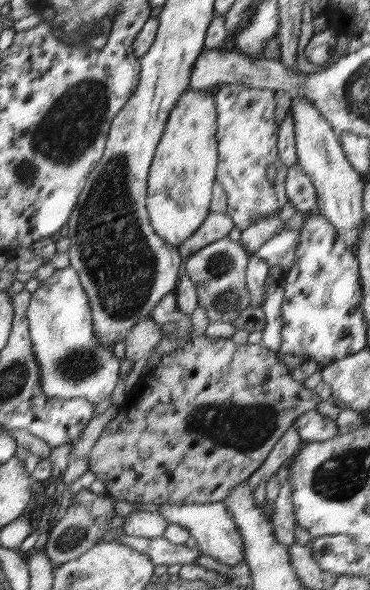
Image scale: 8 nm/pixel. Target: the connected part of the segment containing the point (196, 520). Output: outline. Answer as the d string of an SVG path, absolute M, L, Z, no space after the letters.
M224 502L193 503L191 505L173 505L163 503L159 505L159 512L168 523L176 523L186 527L197 543L203 555L217 559L219 563L237 565L244 560L244 543L241 532L233 521L232 515L227 511Z

